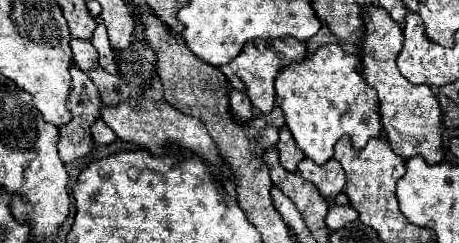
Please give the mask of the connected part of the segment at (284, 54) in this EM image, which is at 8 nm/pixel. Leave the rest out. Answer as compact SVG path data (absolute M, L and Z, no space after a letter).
M285 38L285 40L253 40L245 44L241 54L231 60L229 64L221 66L221 72L227 76L231 88L245 92L251 98L251 104L261 112L269 114L275 104L275 76L287 68L293 62L301 62L305 58L305 44L295 40L295 38Z

